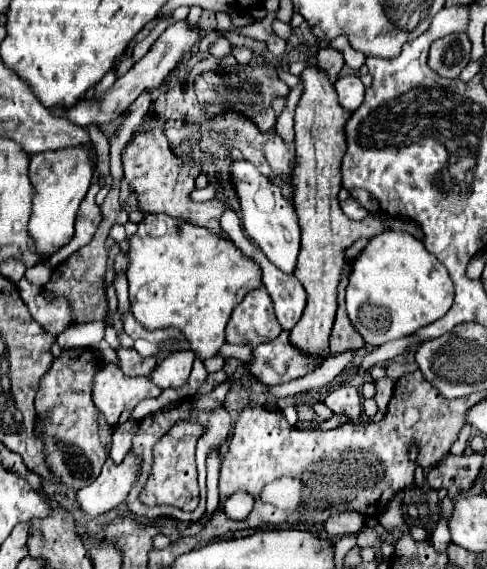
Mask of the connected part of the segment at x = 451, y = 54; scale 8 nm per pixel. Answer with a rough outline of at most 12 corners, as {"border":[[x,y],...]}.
{"border":[[465,32],[433,42],[429,68],[459,78],[469,64],[471,40]]}

